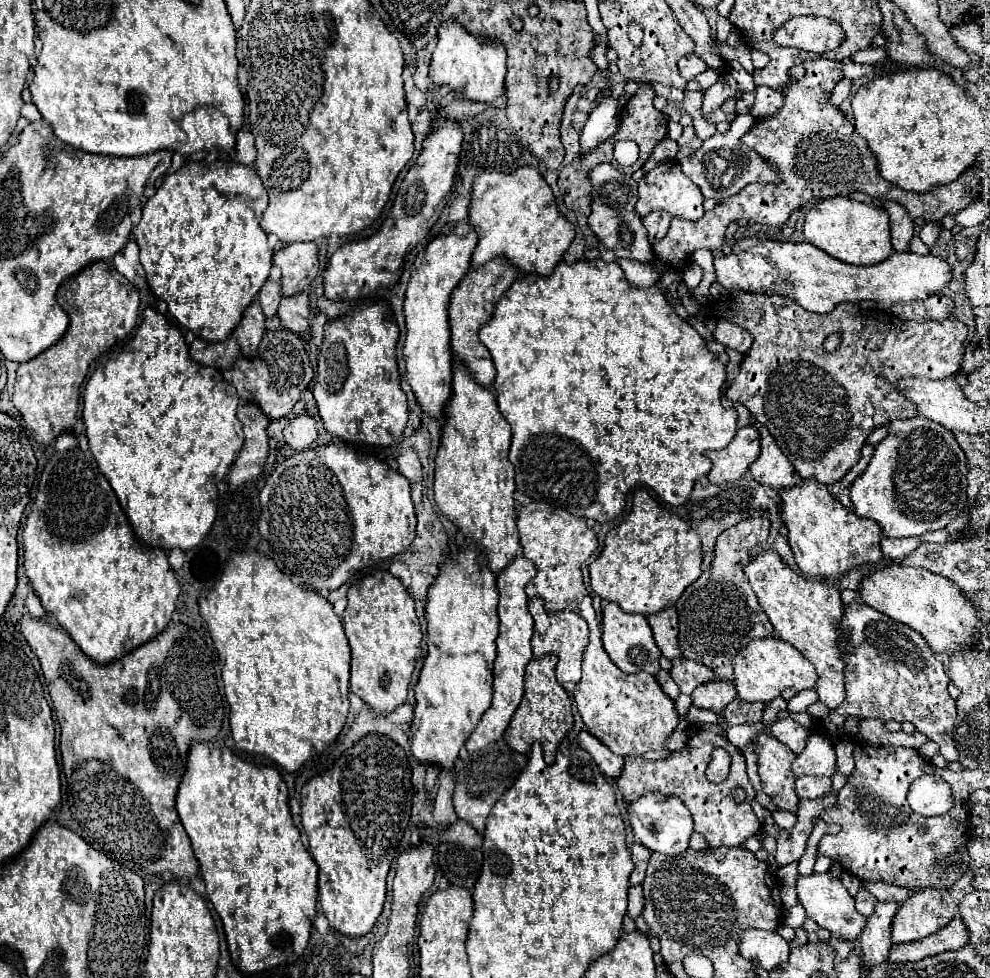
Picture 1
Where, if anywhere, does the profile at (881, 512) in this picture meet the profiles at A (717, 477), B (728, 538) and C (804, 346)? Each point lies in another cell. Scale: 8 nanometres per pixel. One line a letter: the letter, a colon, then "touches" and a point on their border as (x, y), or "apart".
A: apart
B: apart
C: touches (901, 419)

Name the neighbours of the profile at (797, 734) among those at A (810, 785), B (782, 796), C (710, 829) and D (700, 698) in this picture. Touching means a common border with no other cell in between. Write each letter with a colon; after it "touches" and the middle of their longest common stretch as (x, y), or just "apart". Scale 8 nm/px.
A: apart
B: touches (781, 742)
C: apart
D: apart

